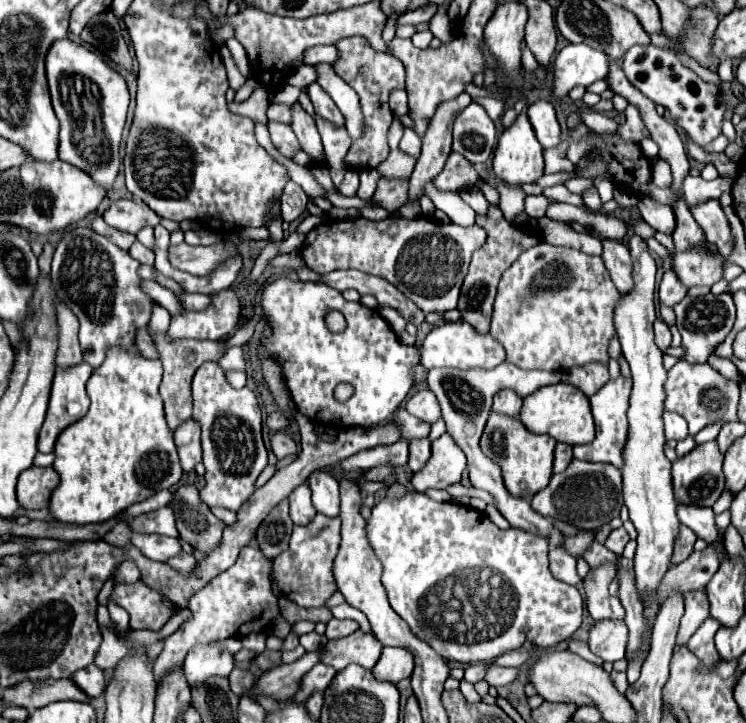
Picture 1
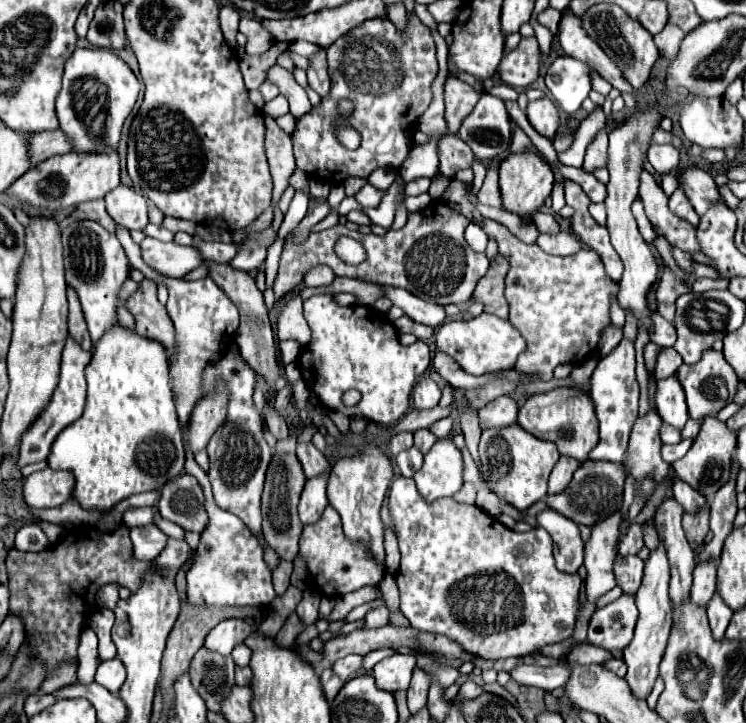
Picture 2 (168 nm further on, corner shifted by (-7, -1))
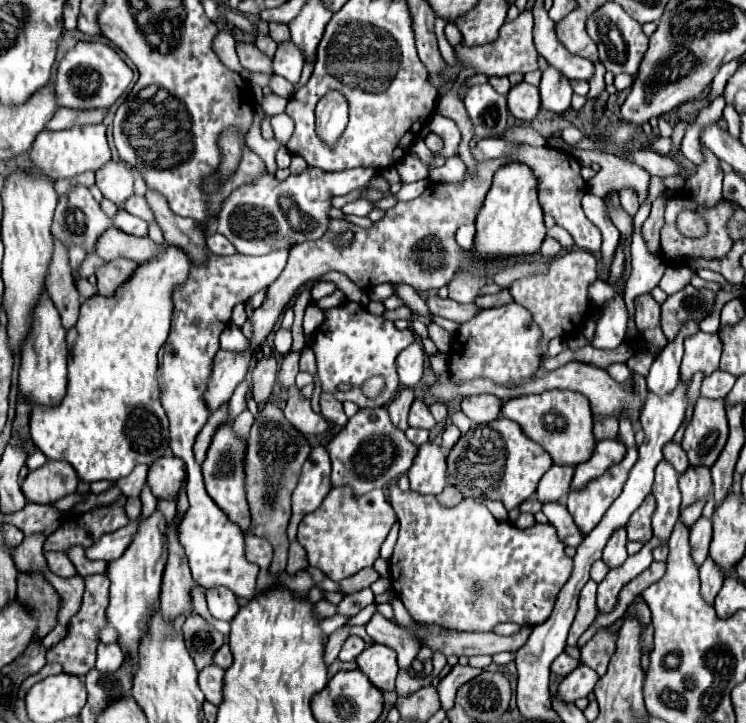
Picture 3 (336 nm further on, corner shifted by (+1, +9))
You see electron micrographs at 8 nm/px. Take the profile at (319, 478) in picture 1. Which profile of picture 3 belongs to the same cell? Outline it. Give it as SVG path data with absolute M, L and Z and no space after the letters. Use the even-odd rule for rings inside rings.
M291 387L287 393L289 393L289 401L287 401L287 407L283 409L287 421L295 429L299 429L299 433L303 433L305 439L309 439L311 435L323 433L327 429L327 421L321 415L311 411L309 401L299 395L299 389Z

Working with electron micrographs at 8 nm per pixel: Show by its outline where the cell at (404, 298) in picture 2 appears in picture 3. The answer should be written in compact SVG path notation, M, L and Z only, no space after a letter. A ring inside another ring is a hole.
M427 295L427 297L425 297L425 303L427 303L427 307L429 307L429 311L431 311L433 315L451 319L451 321L455 321L455 323L463 323L463 321L471 319L471 317L479 311L473 303L461 305L461 303L453 301L453 299L449 299L449 297L447 297L447 299L441 299L441 297L437 297L437 295Z

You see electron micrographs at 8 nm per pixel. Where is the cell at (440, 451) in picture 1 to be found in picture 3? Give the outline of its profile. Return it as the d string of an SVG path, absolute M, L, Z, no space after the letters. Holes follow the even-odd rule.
M433 441L423 443L407 471L407 477L413 491L421 495L439 495L447 485L447 453Z

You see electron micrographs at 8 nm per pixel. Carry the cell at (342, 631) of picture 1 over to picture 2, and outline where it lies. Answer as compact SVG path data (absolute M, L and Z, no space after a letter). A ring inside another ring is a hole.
M379 607L379 609L373 609L365 615L365 627L371 629L371 627L383 627L389 623L389 609L387 607Z

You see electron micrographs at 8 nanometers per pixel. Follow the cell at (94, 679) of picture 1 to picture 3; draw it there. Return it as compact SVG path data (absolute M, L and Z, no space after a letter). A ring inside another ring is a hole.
M117 643L111 645L99 645L97 647L97 665L95 669L101 673L113 673L121 665L121 649Z

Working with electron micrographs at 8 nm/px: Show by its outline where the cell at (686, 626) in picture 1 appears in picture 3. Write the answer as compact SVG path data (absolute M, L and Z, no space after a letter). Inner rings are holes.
M701 517L693 527L691 527L691 557L695 565L701 565L705 557L709 555L709 543L711 543L711 521Z

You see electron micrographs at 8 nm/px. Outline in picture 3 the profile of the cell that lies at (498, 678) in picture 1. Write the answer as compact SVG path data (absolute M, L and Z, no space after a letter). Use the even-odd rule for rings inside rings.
M561 653L561 655L551 663L551 671L553 671L555 675L565 677L565 675L569 675L577 665L579 665L579 661L575 661L573 657L569 657L567 653Z

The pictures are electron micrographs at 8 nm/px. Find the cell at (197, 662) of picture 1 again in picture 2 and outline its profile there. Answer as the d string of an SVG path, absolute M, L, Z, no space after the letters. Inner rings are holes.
M225 619L207 635L205 647L215 653L221 653L221 655L231 655L233 647L237 643L243 643L243 639L251 631L253 629L243 619Z

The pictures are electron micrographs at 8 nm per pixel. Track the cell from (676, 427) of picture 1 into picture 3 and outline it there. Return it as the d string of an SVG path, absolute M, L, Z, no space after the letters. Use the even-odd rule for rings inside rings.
M687 323L675 343L669 343L655 359L647 375L647 389L655 395L669 395L679 385L679 365L683 357L683 337L697 333L697 323Z

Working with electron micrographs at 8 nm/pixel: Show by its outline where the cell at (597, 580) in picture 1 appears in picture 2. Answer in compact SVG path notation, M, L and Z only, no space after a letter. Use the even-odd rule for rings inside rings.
M617 509L613 515L591 527L591 537L585 543L585 589L591 603L595 603L597 597L601 597L617 585L611 571L611 563L617 555L615 543L619 537L619 523L621 511Z

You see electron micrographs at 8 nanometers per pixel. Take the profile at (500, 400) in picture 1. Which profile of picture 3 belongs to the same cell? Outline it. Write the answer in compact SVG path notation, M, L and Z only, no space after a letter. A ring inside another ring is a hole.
M471 395L461 401L461 411L473 421L473 423L489 423L501 415L503 401L495 395Z

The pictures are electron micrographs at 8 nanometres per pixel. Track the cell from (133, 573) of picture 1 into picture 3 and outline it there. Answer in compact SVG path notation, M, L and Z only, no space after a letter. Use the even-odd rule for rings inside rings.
M87 575L85 577L85 597L79 613L69 623L69 633L63 641L59 641L55 647L47 649L47 663L59 663L65 673L83 677L89 669L95 667L95 649L99 645L97 631L107 625L105 621L105 609L109 603L109 579L107 575Z

